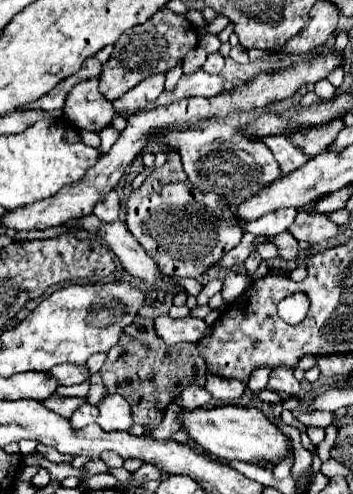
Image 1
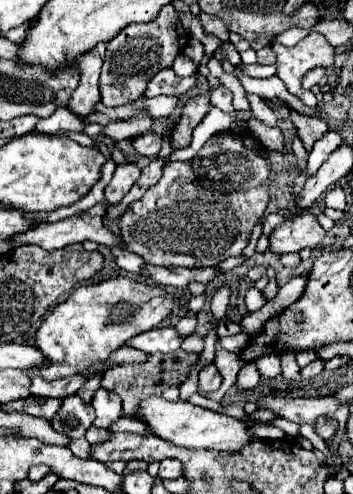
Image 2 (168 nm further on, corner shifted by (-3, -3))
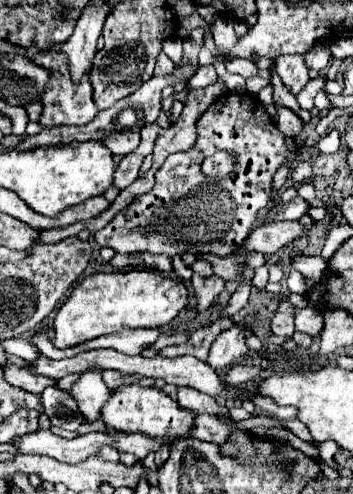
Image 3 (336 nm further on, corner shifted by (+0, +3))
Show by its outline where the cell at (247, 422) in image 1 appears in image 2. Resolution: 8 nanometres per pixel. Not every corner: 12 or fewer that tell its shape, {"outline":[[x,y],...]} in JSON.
{"outline":[[142,401],[154,435],[186,449],[240,451],[248,425],[184,401]]}

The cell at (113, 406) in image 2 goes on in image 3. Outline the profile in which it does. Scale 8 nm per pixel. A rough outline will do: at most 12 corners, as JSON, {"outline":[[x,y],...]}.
{"outline":[[101,367],[85,369],[71,387],[79,411],[99,417],[111,389]]}

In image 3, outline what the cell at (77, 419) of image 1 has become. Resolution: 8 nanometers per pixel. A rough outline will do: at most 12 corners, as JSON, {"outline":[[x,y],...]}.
{"outline":[[57,387],[41,393],[51,425],[77,431],[75,399]]}

